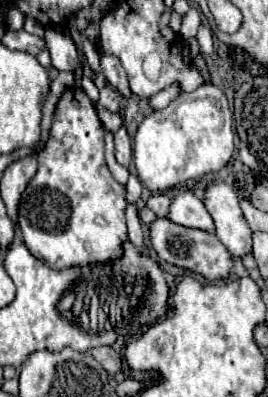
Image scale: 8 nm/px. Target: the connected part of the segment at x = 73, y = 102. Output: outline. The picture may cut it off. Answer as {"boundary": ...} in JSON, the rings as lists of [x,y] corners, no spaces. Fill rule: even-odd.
{"boundary":[[[66,89],[56,105],[52,131],[48,143],[38,153],[38,173],[28,183],[22,205],[18,211],[18,229],[22,233],[28,251],[44,261],[52,269],[64,269],[72,265],[102,263],[122,255],[122,243],[126,241],[126,189],[116,183],[108,171],[104,159],[104,127],[96,115],[94,103],[82,89]]]}

